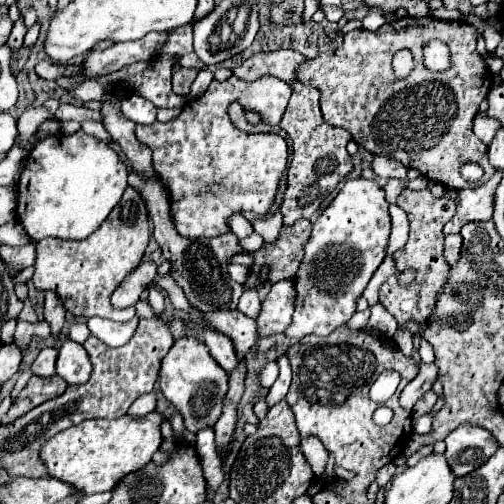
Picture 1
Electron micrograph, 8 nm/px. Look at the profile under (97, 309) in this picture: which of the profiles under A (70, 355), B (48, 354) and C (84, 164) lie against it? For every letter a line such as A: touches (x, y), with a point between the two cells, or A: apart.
A: apart
B: apart
C: touches (92, 231)

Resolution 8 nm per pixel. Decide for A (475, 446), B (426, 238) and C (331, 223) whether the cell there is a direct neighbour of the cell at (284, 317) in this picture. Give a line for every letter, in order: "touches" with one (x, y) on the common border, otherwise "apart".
A: apart
B: apart
C: touches (294, 306)

